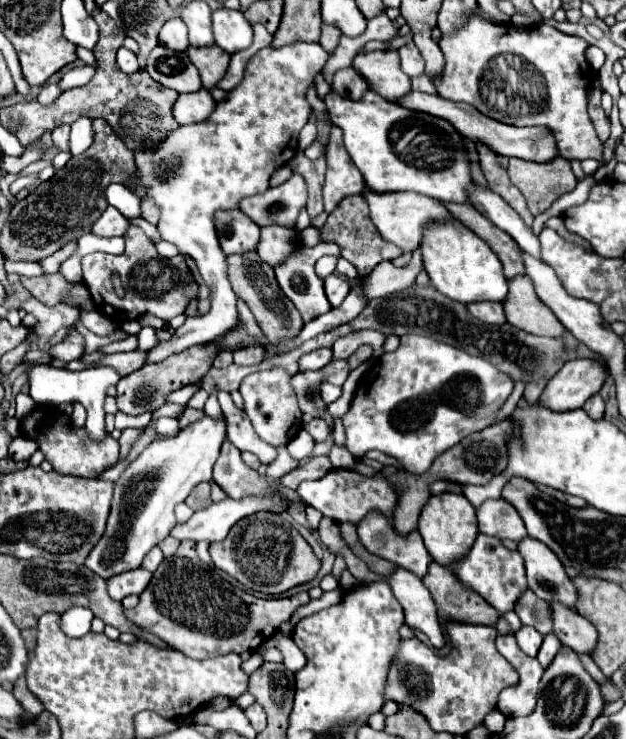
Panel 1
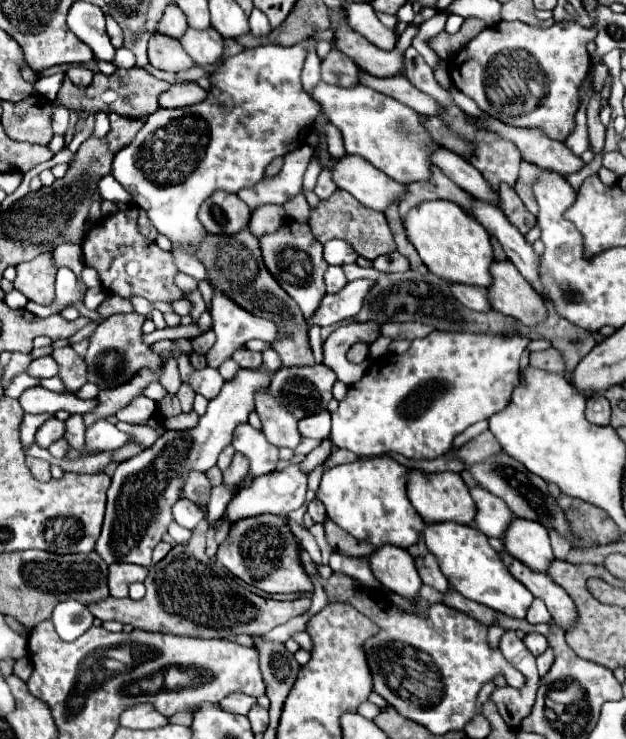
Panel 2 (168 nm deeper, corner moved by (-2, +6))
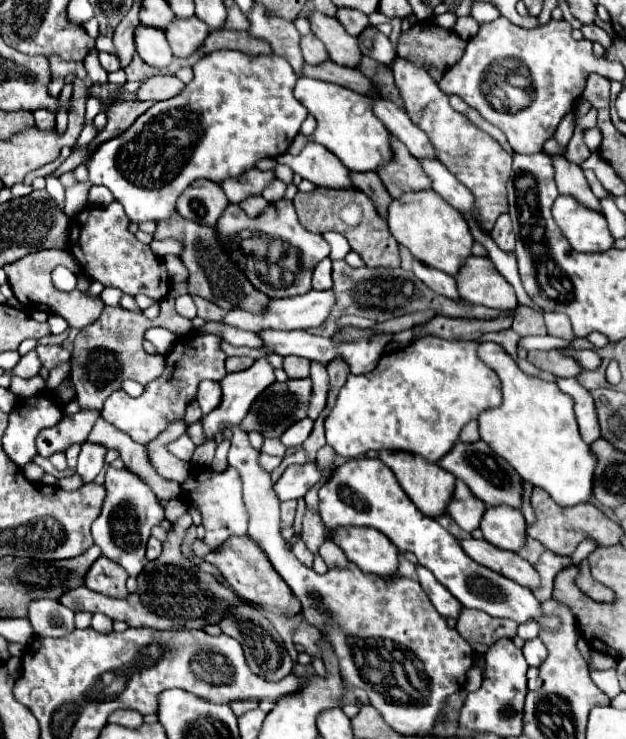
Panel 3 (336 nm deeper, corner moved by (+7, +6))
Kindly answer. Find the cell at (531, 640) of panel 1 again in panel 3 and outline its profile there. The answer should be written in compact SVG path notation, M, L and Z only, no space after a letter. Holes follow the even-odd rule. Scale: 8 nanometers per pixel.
M534 638L534 640L528 640L524 644L524 656L526 656L526 662L530 666L540 666L546 660L548 650L540 638Z

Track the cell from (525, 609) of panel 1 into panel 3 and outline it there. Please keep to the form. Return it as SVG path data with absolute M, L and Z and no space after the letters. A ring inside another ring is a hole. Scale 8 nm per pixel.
M536 622L520 624L520 626L518 626L518 636L520 636L522 640L532 640L532 638L538 638L538 626L536 626Z

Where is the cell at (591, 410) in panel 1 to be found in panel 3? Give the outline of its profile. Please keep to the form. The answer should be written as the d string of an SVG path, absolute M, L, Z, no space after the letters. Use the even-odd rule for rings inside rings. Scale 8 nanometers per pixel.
M558 378L556 382L574 400L574 412L580 426L580 434L584 442L592 444L594 440L600 438L600 426L596 420L596 406L592 394L584 386L580 386L576 378Z

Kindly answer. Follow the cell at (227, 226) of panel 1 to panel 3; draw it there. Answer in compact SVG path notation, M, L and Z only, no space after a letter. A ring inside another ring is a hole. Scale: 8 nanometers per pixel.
M194 180L178 198L176 210L186 220L214 226L214 222L222 216L226 206L228 198L222 190L218 190L216 182Z

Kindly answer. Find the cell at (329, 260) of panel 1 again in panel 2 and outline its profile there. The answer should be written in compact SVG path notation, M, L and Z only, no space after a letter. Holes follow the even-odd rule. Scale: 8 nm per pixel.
M329 240L325 242L323 258L331 266L345 266L357 260L357 252L351 246L347 246L347 242L343 240Z

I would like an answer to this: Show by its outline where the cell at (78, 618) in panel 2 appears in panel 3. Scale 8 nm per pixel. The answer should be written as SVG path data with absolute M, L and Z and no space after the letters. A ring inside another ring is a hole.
M34 600L28 606L28 620L36 636L60 638L74 630L74 612L58 600Z

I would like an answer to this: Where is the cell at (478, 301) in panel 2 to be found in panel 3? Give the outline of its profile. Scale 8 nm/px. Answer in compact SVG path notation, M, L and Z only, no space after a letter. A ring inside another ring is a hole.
M414 260L412 264L412 272L418 280L422 280L428 288L432 288L434 292L446 296L446 298L452 298L452 300L458 300L458 290L456 290L456 282L452 276L448 276L446 272L440 272L440 270L432 270L430 266Z

